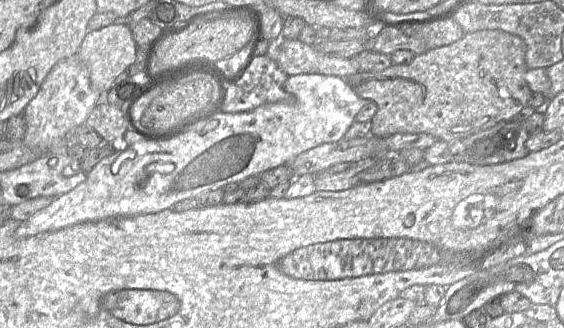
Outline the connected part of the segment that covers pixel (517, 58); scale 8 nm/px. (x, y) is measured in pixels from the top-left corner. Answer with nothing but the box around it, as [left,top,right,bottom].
[344,30,533,143]

